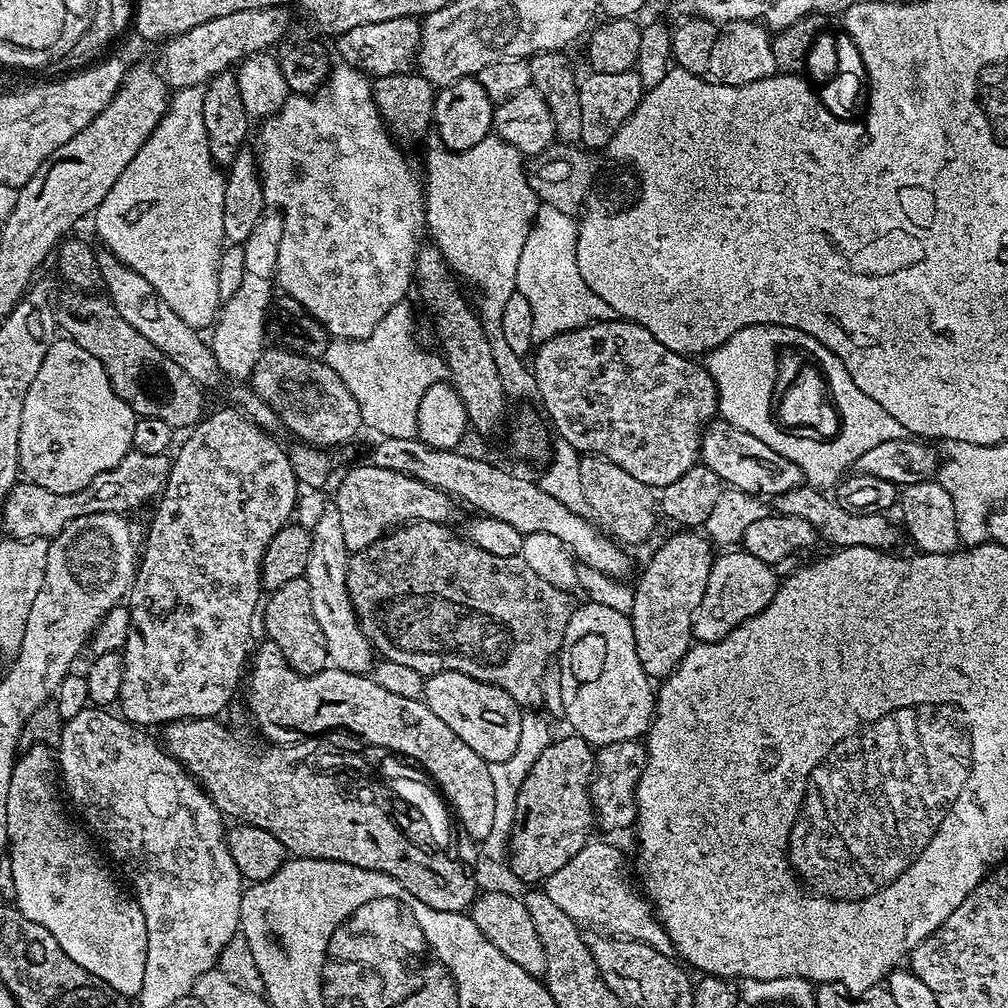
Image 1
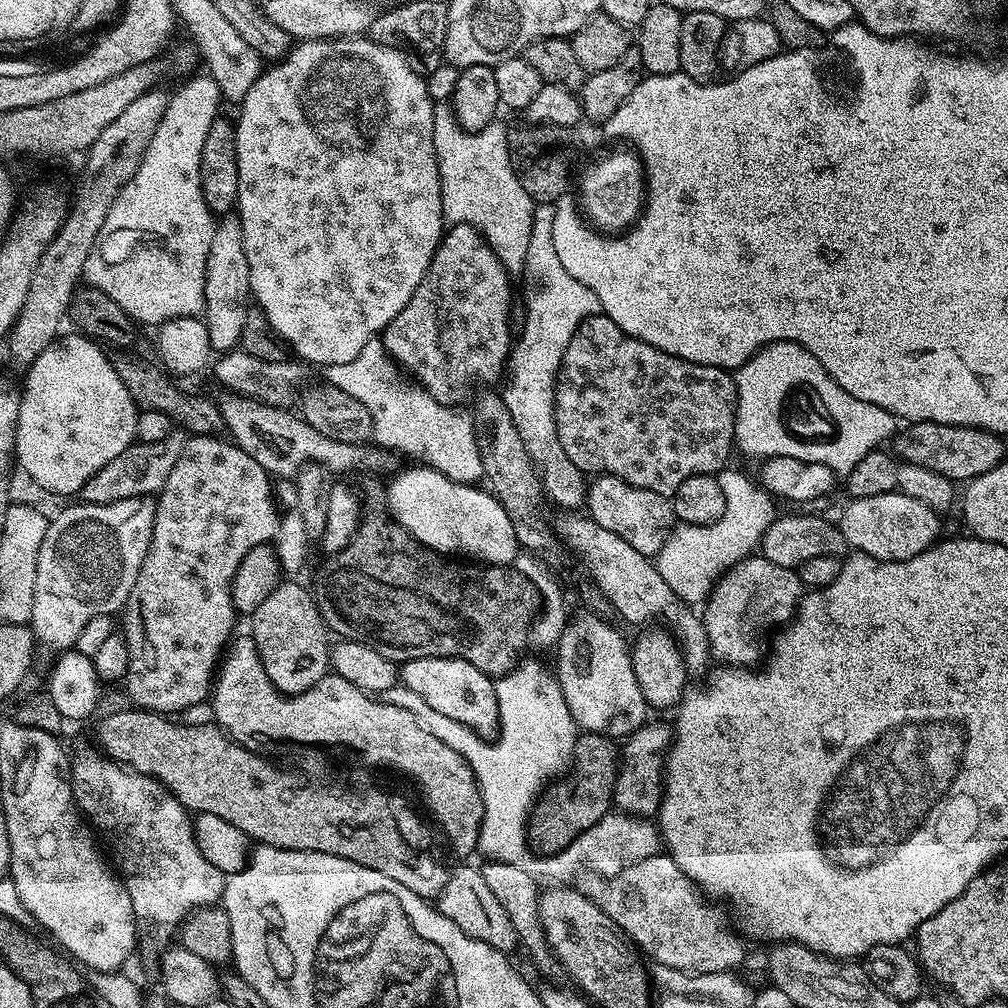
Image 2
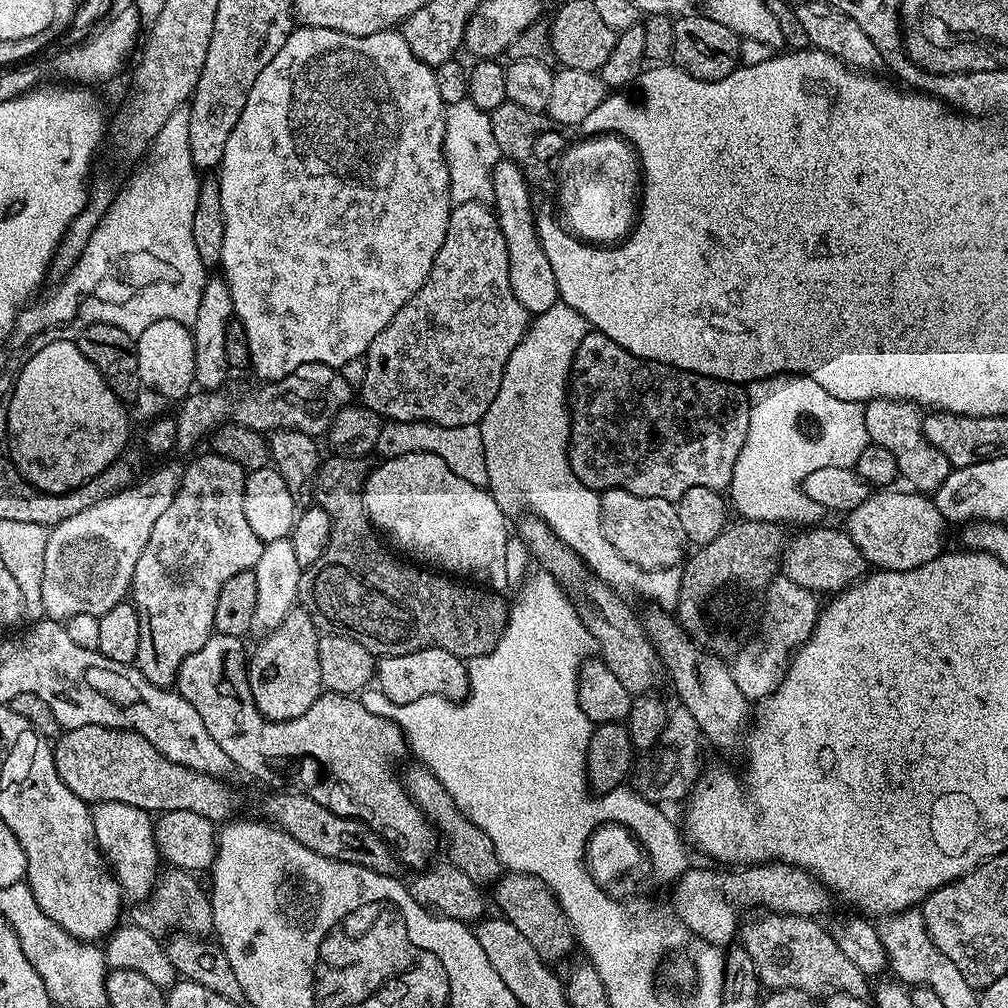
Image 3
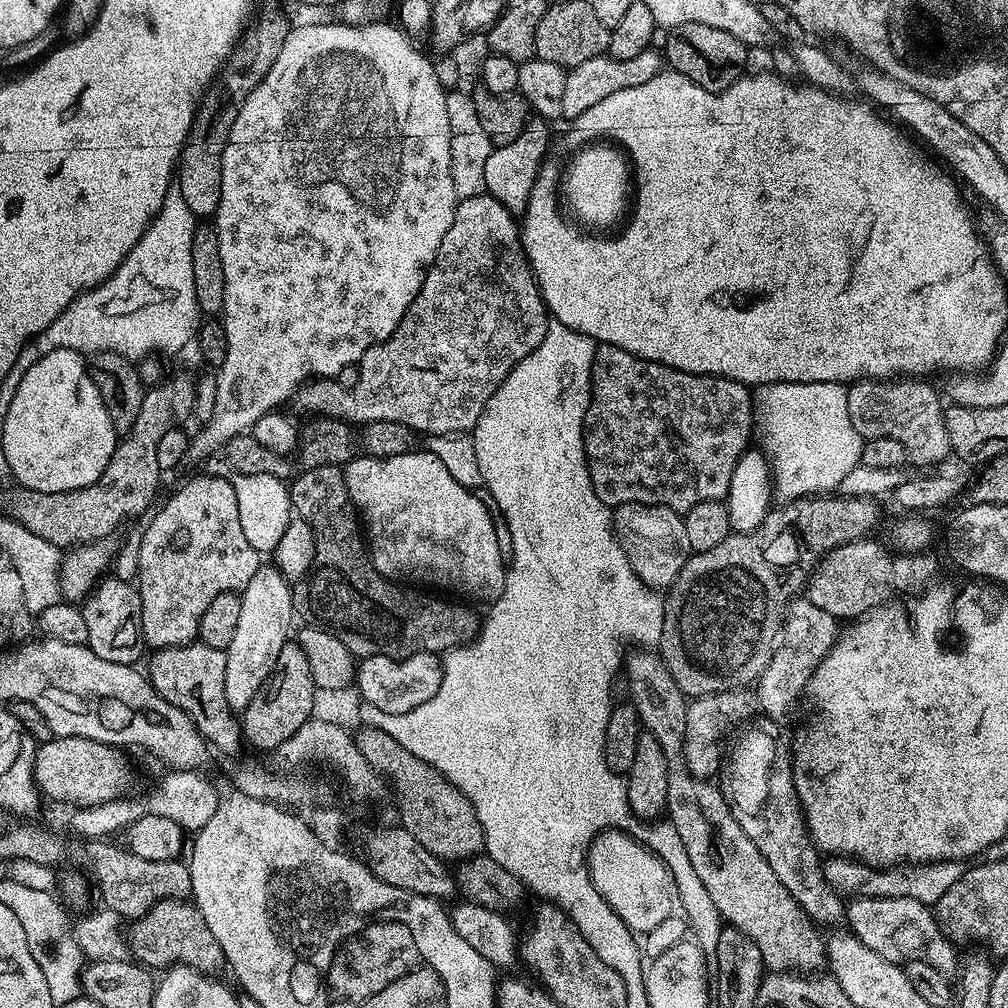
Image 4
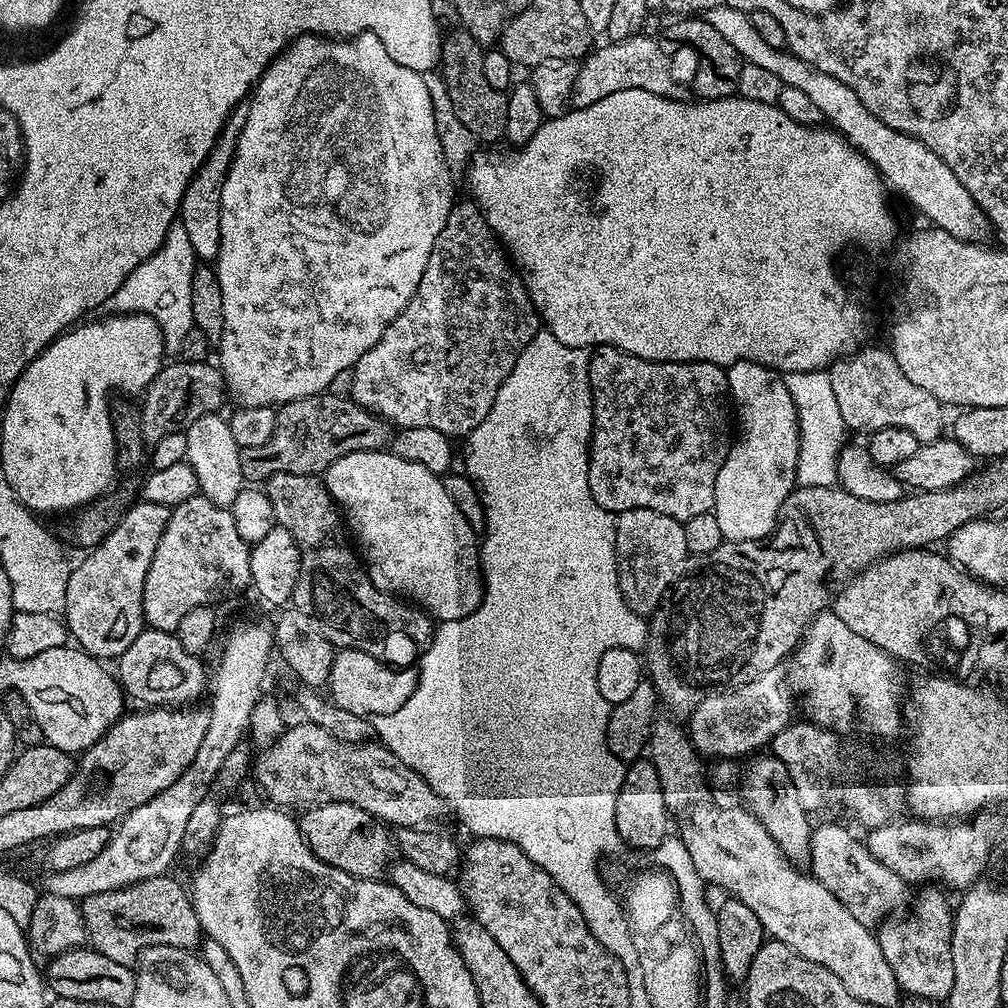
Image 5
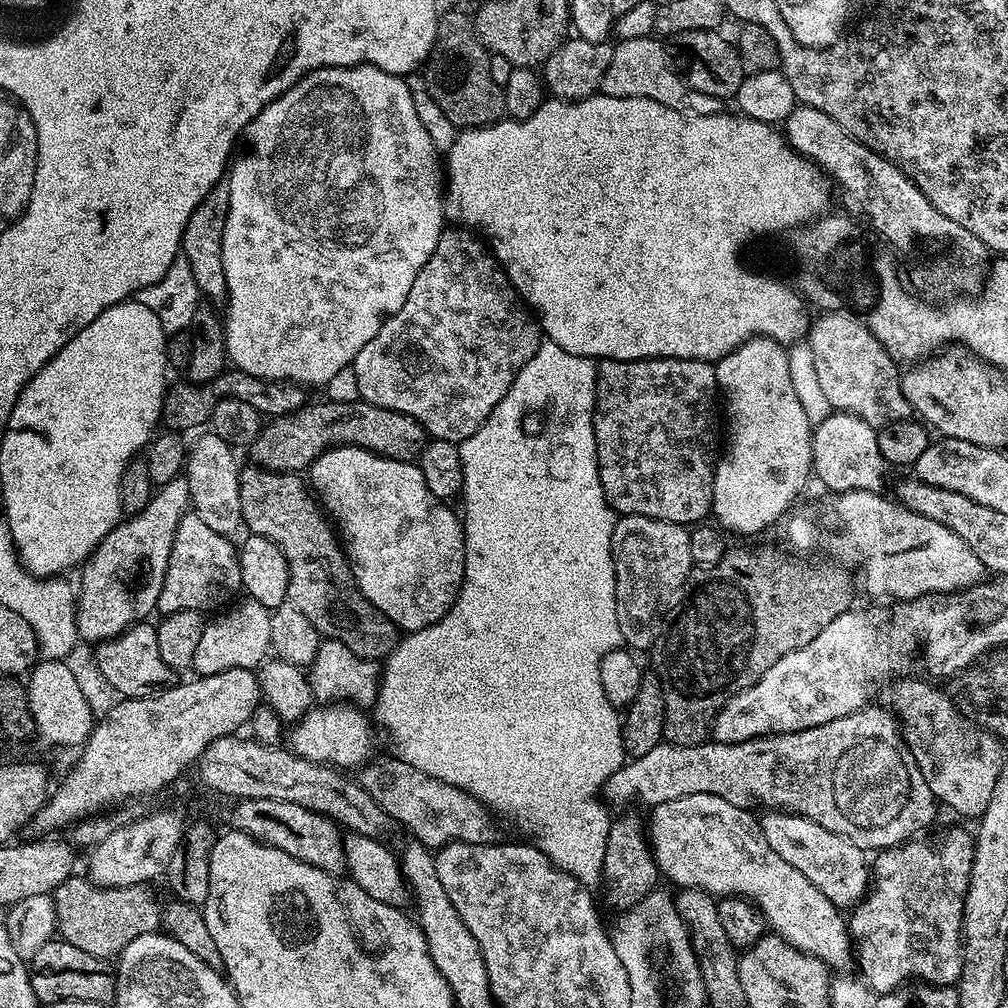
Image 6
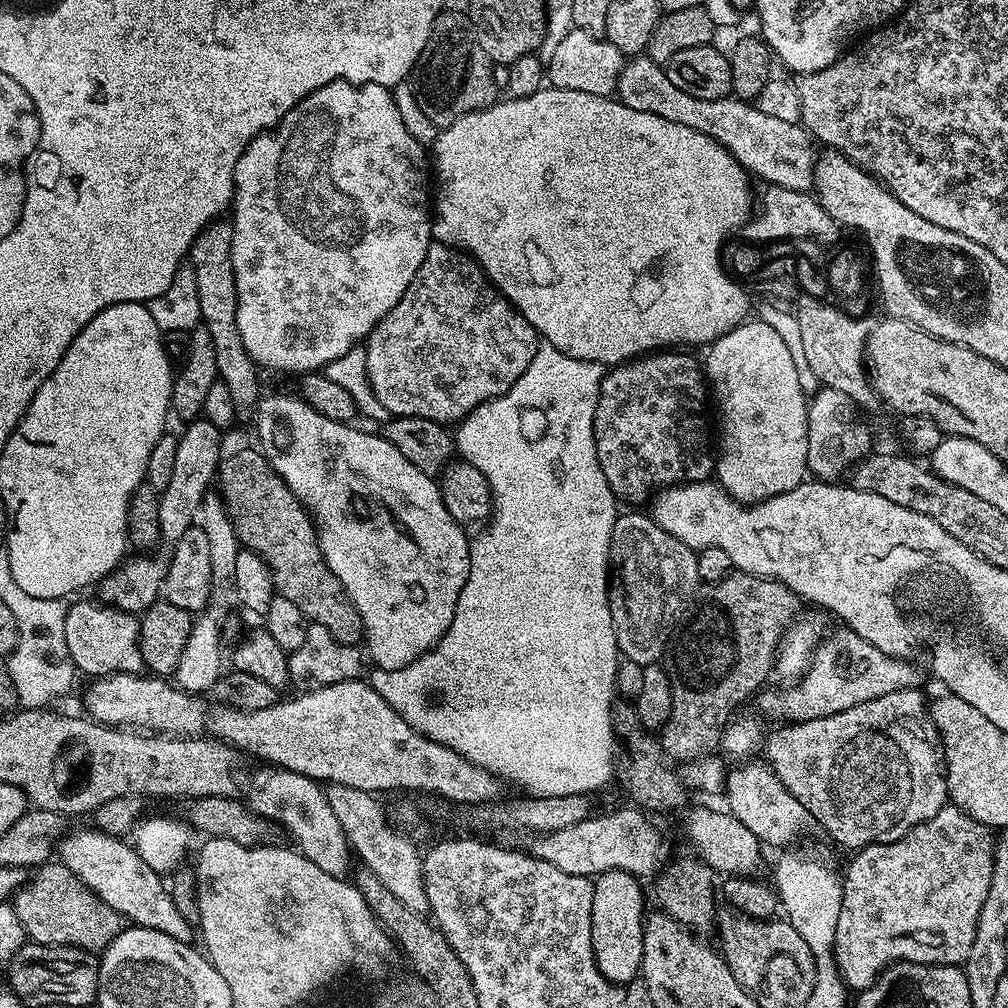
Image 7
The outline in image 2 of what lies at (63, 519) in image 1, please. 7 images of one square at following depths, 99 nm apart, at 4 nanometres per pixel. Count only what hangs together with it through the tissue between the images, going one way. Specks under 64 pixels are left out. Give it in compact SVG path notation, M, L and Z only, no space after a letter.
M174 430L162 442L134 442L114 462L107 464L101 472L94 474L90 482L78 493L85 504L108 504L122 502L123 499L155 497L166 486L166 478L174 471L174 466L182 458L186 443L183 431Z

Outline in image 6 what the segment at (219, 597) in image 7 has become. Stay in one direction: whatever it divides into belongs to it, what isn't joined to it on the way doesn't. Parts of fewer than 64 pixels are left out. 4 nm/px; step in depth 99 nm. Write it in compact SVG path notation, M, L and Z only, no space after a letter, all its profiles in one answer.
M205 431L205 436L200 436L196 441L191 441L190 447L186 452L186 475L188 477L188 485L190 486L190 494L192 495L192 503L190 505L191 511L198 514L198 518L202 518L202 522L206 522L206 526L210 526L210 530L218 530L218 534L232 538L235 537L236 531L241 531L242 528L242 496L240 494L240 470L241 465L236 464L236 456L233 445L228 444L221 436L214 434L212 431Z

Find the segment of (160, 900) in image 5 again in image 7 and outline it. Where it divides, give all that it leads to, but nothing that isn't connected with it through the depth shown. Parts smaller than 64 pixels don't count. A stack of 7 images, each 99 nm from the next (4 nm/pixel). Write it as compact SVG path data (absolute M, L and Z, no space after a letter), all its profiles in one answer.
M59 862L39 865L31 873L30 879L14 893L14 907L18 914L18 922L24 928L25 937L34 944L69 944L72 948L80 948L93 954L103 953L110 942L122 931L122 917L106 902L102 902L89 890L82 881Z

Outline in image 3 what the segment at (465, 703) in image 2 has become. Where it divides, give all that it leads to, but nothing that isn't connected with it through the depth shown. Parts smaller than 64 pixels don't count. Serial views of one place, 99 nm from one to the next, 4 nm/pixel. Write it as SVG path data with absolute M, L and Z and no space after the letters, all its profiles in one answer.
M441 648L414 650L410 654L379 657L375 683L378 691L386 694L395 704L418 702L423 696L444 696L457 702L468 695L468 665L461 657Z

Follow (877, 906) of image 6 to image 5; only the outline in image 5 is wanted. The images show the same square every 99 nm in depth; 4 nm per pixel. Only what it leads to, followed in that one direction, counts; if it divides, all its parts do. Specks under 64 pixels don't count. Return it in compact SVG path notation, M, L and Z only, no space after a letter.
M924 886L917 892L920 893L917 896L915 893L910 911L904 914L909 916L901 915L899 918L885 920L879 925L876 940L882 946L882 954L890 964L901 993L917 1000L944 1002L947 1001L950 990L954 990L954 904L953 901L948 901L949 893L936 886Z

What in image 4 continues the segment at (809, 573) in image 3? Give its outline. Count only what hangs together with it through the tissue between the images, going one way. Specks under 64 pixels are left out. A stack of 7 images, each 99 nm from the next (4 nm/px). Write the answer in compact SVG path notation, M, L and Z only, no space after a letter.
M876 538L855 540L834 549L817 564L808 577L807 600L814 602L814 606L821 610L826 610L826 614L835 616L837 621L851 622L887 605L884 603L899 592L920 594L935 581L932 580L936 576L934 557L891 551L887 552Z

